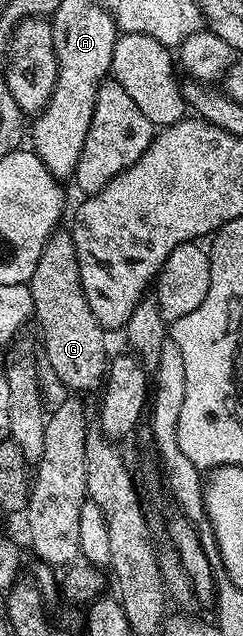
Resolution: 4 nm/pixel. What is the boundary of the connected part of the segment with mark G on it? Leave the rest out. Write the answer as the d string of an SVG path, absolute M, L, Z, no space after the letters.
M59 227L47 239L43 247L43 255L39 255L39 263L35 263L35 271L27 282L33 300L33 316L35 325L41 328L41 345L45 348L45 361L49 364L48 372L60 379L66 390L77 395L86 395L92 389L100 390L107 377L107 356L105 357L106 330L95 319L91 307L87 307L87 299L83 295L79 279L77 252L73 243L73 234L68 228Z

